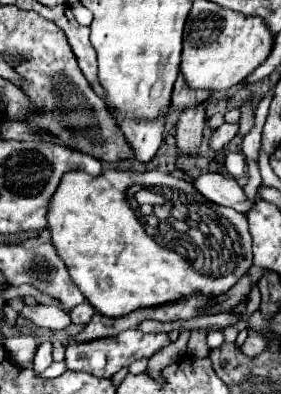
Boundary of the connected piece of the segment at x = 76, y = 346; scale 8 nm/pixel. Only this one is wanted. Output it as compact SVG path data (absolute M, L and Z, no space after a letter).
M126 331L114 339L96 339L94 343L68 343L66 347L66 363L70 371L86 371L96 377L114 377L122 367L128 367L130 363L138 359L150 359L156 351L166 347L170 343L168 335L154 333L148 337L142 337L142 331Z

